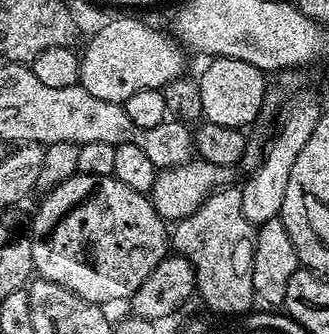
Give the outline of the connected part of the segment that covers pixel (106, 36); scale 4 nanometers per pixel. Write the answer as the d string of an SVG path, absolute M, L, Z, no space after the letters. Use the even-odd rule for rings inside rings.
M114 16L102 32L91 35L80 54L80 81L78 83L90 96L98 96L98 100L110 100L123 104L134 92L146 92L147 90L163 90L166 84L170 84L175 78L181 77L184 70L185 47L176 41L171 33L163 34L155 30L148 22L139 22L136 18L120 18Z

